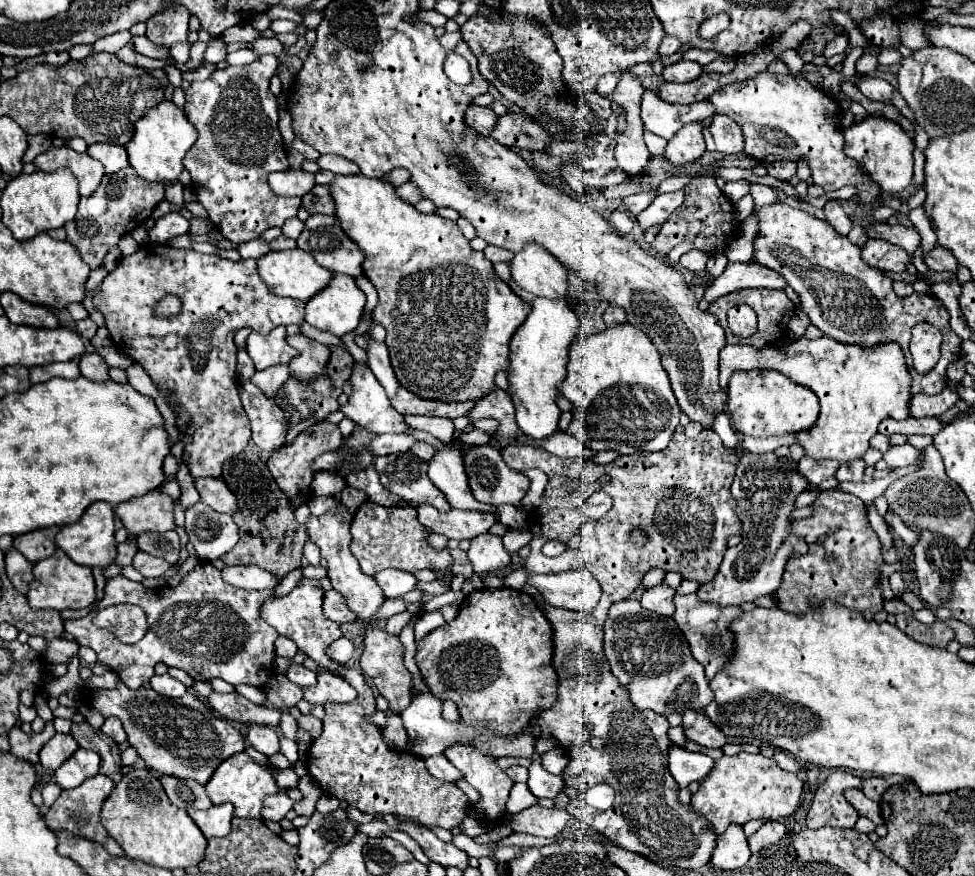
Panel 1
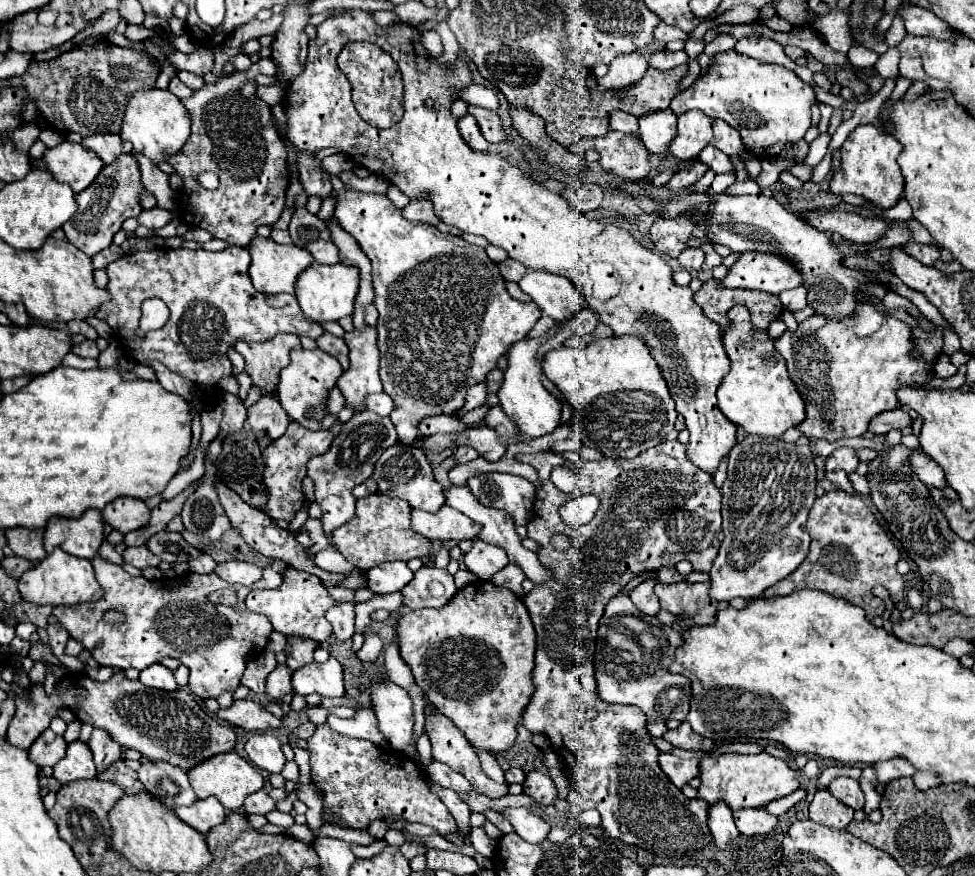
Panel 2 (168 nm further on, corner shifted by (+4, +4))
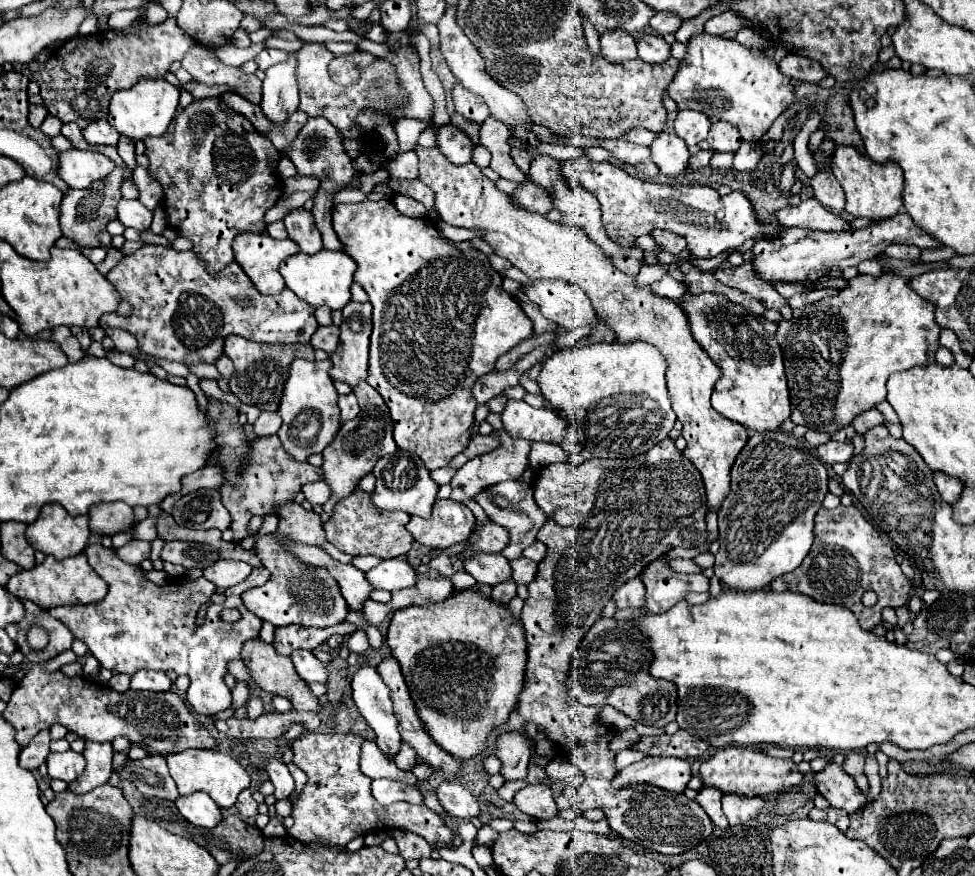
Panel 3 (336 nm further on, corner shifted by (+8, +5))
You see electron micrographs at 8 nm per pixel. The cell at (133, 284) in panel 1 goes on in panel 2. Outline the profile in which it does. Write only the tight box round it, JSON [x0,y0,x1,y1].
[95,246,323,396]

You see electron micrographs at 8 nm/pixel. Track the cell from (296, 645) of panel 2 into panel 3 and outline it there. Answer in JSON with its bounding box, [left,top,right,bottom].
[273,621,355,655]

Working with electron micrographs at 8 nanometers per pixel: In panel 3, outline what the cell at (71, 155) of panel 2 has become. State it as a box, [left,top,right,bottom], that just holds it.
[59,149,115,189]

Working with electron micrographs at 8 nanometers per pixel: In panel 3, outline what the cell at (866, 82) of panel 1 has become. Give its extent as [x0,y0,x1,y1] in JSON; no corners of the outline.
[779,53,825,83]

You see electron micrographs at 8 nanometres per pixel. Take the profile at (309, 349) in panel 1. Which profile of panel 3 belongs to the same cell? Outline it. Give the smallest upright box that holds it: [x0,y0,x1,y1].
[277,359,341,463]

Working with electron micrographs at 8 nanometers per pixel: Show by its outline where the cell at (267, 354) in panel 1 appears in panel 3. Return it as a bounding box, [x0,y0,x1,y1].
[223,335,315,411]

